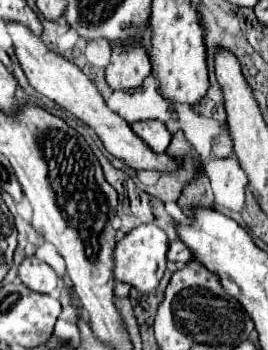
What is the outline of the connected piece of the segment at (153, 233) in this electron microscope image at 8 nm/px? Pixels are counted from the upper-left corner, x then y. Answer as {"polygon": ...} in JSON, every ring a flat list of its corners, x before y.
{"polygon":[[140,225,132,229,132,233,124,235,114,251,114,277,116,281,124,281,138,291,154,291,166,269,166,253,168,253,168,235,156,225]]}

